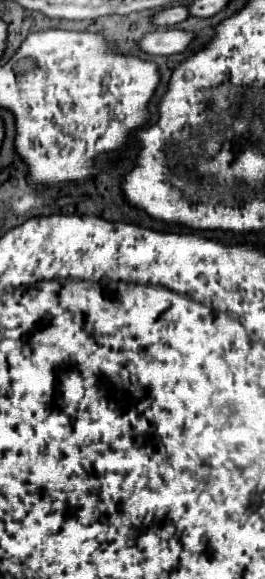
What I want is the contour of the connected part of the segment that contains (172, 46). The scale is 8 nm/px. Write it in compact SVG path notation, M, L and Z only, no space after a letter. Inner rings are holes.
M160 30L160 32L150 32L142 38L142 50L148 54L160 54L160 56L170 56L170 54L182 54L188 50L188 46L194 42L194 34L186 30Z

